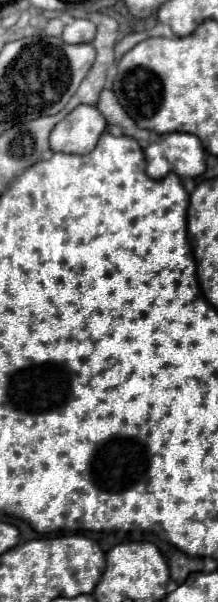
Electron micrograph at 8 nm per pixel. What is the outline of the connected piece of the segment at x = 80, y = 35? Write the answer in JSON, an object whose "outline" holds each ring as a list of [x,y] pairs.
{"outline":[[[77,18],[73,22],[69,22],[63,30],[63,40],[67,44],[83,44],[83,42],[91,42],[95,36],[95,24],[87,18]]]}

